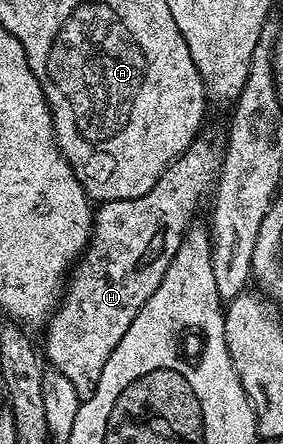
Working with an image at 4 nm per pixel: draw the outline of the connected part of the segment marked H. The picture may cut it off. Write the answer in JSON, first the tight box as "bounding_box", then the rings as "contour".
{"bounding_box":[41,125,227,399],"contour":[[[204,125],[199,137],[193,144],[157,180],[157,184],[145,196],[137,196],[133,200],[117,200],[102,203],[95,210],[95,224],[91,227],[91,241],[83,251],[78,262],[70,271],[65,282],[65,289],[61,301],[55,308],[55,313],[48,317],[45,323],[47,335],[41,342],[41,350],[51,361],[50,365],[59,370],[77,388],[80,399],[89,397],[95,391],[97,380],[101,380],[101,371],[105,368],[105,360],[113,356],[113,348],[121,344],[121,336],[137,312],[157,292],[157,284],[161,284],[161,276],[165,276],[165,268],[177,256],[177,248],[181,248],[181,240],[185,236],[188,226],[196,221],[195,213],[199,210],[199,198],[203,198],[214,191],[219,173],[223,168],[223,161],[227,155],[227,132],[221,125]]]}

